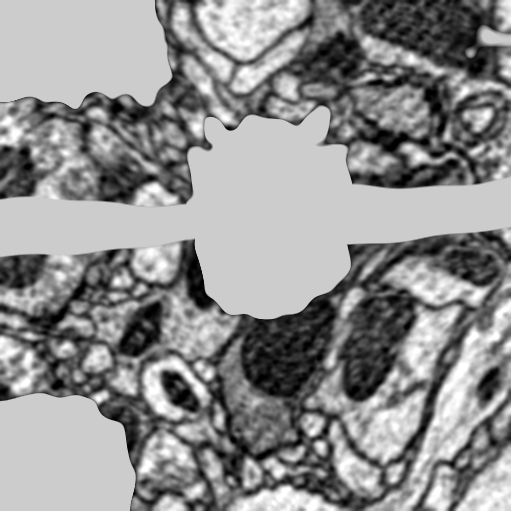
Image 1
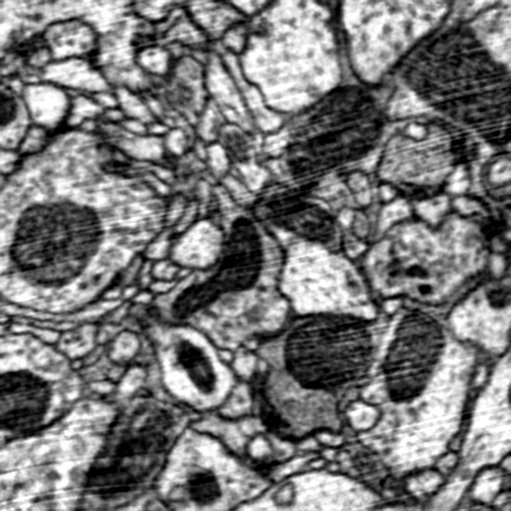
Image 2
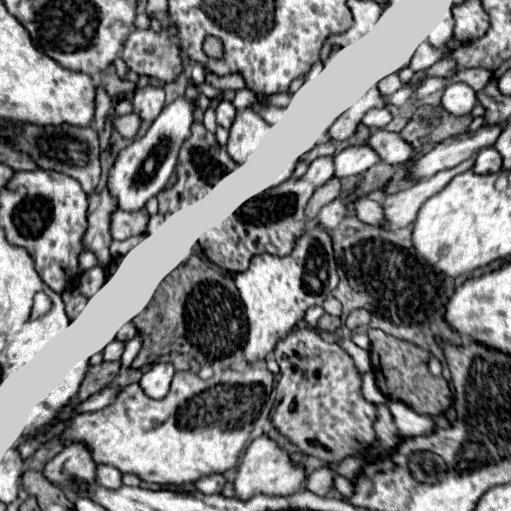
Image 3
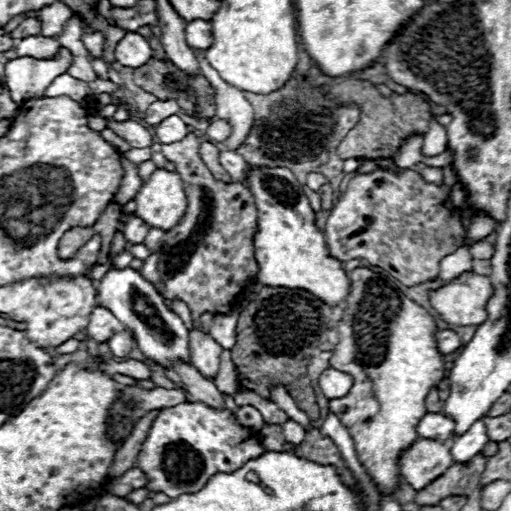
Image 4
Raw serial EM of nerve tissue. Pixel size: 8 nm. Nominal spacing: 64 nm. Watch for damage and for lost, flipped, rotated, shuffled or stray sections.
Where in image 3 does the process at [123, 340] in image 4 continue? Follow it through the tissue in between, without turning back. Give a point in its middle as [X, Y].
[128, 126]

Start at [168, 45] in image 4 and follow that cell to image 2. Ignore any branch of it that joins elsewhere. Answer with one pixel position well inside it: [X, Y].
[221, 87]

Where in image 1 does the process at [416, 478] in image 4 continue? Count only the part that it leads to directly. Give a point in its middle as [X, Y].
[366, 482]

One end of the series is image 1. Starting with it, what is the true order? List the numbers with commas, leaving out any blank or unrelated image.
1, 2, 3, 4

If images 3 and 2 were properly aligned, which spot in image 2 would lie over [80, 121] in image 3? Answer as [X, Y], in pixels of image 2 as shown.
[123, 414]

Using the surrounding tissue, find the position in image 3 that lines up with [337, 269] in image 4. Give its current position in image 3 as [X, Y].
[267, 353]

